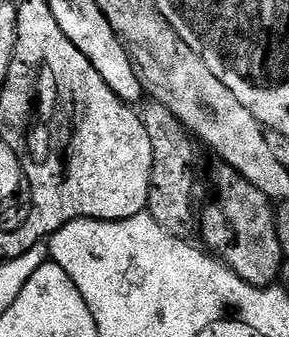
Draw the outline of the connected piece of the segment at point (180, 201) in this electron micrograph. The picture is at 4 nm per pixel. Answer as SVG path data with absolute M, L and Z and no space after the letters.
M151 101L148 104L141 111L149 142L153 144L153 177L147 211L166 231L179 233L182 227L197 219L197 211L194 211L195 190L199 187L199 175L195 172L199 163L199 155L195 152L197 143L184 123L163 103Z

